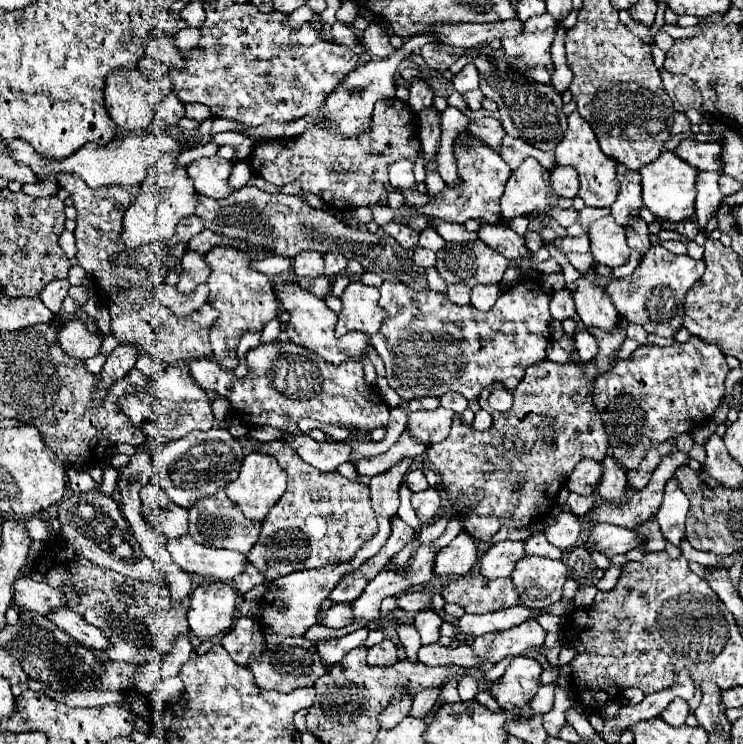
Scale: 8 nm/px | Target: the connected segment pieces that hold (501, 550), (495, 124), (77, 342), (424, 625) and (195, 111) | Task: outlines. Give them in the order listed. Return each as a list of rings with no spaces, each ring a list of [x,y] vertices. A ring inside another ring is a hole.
[[[523,540],[497,542],[481,556],[481,574],[487,578],[511,576],[515,564],[523,556],[525,556],[525,542]]]
[[[477,118],[477,120],[469,122],[467,130],[469,130],[471,136],[479,138],[483,144],[487,144],[495,152],[499,152],[501,138],[505,136],[505,130],[503,130],[499,120],[495,120],[495,118]]]
[[[71,320],[59,334],[59,344],[67,354],[73,354],[75,358],[87,360],[101,352],[103,338],[99,334],[91,334],[83,320]]]
[[[421,610],[415,614],[415,620],[413,620],[413,626],[421,636],[421,644],[437,642],[441,624],[443,624],[443,618],[437,616],[433,610]]]
[[[185,104],[185,116],[195,120],[195,122],[205,122],[205,120],[211,120],[211,112],[207,106],[201,106],[201,104]]]

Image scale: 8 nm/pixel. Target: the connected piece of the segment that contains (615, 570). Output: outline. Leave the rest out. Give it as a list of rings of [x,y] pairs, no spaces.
[[[611,565],[609,570],[604,572],[604,576],[599,582],[596,584],[596,587],[601,591],[609,591],[615,587],[617,580],[619,579],[621,573],[621,566],[619,565]]]

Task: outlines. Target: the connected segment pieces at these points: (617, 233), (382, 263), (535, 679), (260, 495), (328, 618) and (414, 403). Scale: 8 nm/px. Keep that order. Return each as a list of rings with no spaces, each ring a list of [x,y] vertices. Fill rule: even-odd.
[[[613,216],[595,220],[589,226],[589,240],[595,262],[605,264],[609,268],[625,264],[631,256],[631,248],[625,240],[625,230],[615,222]]]
[[[245,186],[221,200],[213,200],[209,196],[199,194],[195,216],[203,220],[207,230],[225,234],[229,238],[241,238],[253,242],[253,246],[273,250],[275,254],[281,256],[293,258],[303,250],[317,250],[321,254],[333,252],[345,258],[359,260],[365,270],[379,274],[383,280],[395,280],[395,274],[425,274],[425,268],[415,266],[413,258],[407,254],[407,250],[403,250],[397,244],[393,236],[385,234],[383,230],[371,234],[365,226],[361,228],[345,226],[331,212],[313,210],[299,196],[287,196],[287,194],[273,196],[257,186]]]
[[[515,656],[501,676],[499,684],[491,688],[491,696],[499,702],[501,708],[513,710],[519,708],[521,716],[531,716],[533,712],[527,710],[527,702],[535,696],[537,688],[541,686],[541,664],[535,658]]]
[[[251,452],[249,456],[245,456],[237,480],[233,480],[231,484],[227,484],[225,492],[227,492],[227,498],[231,502],[235,502],[237,506],[241,506],[241,510],[243,510],[243,514],[245,514],[247,520],[263,522],[265,516],[269,514],[269,510],[283,496],[283,492],[287,488],[285,484],[287,484],[287,474],[281,470],[281,466],[277,464],[275,458],[269,458],[269,456],[259,454],[259,452]]]
[[[335,604],[329,610],[321,610],[317,616],[317,622],[321,622],[327,628],[345,628],[353,624],[351,604]]]
[[[435,396],[415,398],[415,400],[411,400],[411,402],[409,402],[409,410],[411,410],[411,412],[421,410],[421,408],[425,408],[425,410],[435,410],[437,406],[439,406],[439,398],[435,398]]]

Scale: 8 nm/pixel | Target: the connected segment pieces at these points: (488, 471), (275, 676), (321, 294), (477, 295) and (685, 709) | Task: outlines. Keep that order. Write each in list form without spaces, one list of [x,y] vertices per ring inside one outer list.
[[[589,330],[589,332],[597,338],[599,356],[590,361],[587,367],[583,364],[576,366],[569,363],[559,366],[551,360],[531,364],[527,368],[523,380],[511,392],[513,400],[515,400],[513,408],[509,412],[501,412],[501,414],[497,410],[491,410],[491,406],[487,404],[489,394],[497,388],[501,388],[499,382],[493,382],[493,386],[483,388],[481,396],[479,396],[479,404],[483,406],[483,410],[489,410],[493,416],[493,426],[485,432],[479,432],[475,428],[469,428],[462,421],[461,414],[455,414],[449,436],[443,442],[427,448],[427,458],[435,466],[435,470],[441,474],[441,484],[447,488],[449,498],[455,500],[459,492],[465,494],[459,514],[465,516],[465,530],[469,530],[469,534],[473,534],[473,538],[477,538],[481,542],[489,542],[501,524],[523,526],[536,518],[546,517],[555,505],[557,492],[567,482],[573,466],[581,458],[593,458],[599,462],[605,458],[607,434],[601,428],[601,416],[591,402],[591,394],[589,394],[591,384],[589,382],[597,374],[603,374],[605,370],[611,368],[611,364],[613,364],[611,356],[615,354],[615,350],[621,348],[621,344],[625,340],[625,330],[621,330],[621,334],[605,334],[603,330]]]
[[[289,636],[277,646],[275,652],[269,654],[267,650],[261,660],[249,664],[249,670],[253,672],[257,686],[263,690],[277,690],[277,692],[311,688],[317,678],[329,672],[329,666],[323,662],[323,658],[317,652],[317,644],[319,640],[307,640],[305,636]]]
[[[303,276],[303,278],[299,278],[299,286],[303,290],[309,290],[311,294],[315,294],[317,298],[325,298],[331,290],[331,282],[329,282],[327,276],[317,276],[317,278]]]
[[[473,286],[471,290],[471,304],[481,310],[487,312],[493,308],[493,304],[497,302],[497,298],[501,296],[501,288],[499,286]]]
[[[675,698],[675,700],[661,712],[661,718],[663,718],[667,724],[671,724],[671,726],[683,726],[687,714],[689,714],[689,704],[687,704],[683,698]]]

